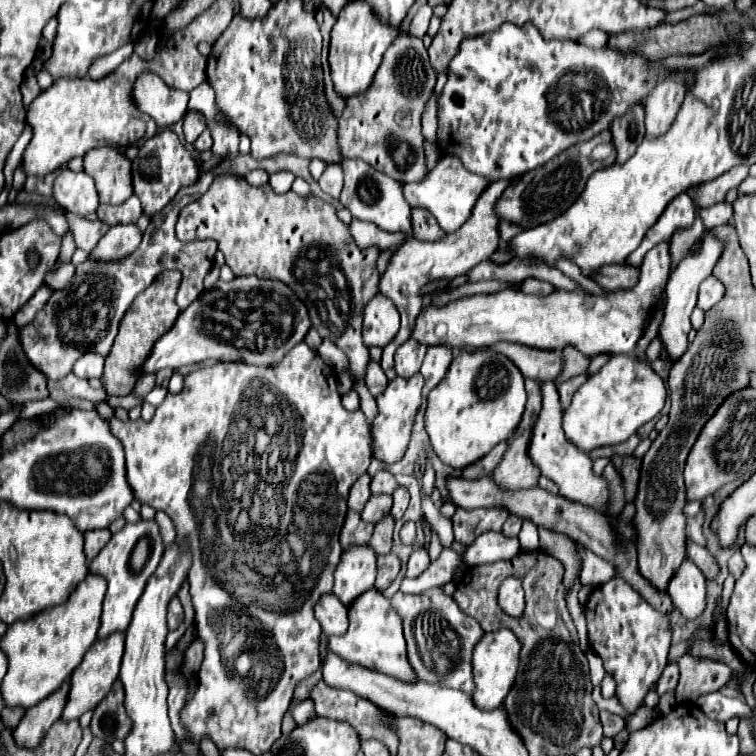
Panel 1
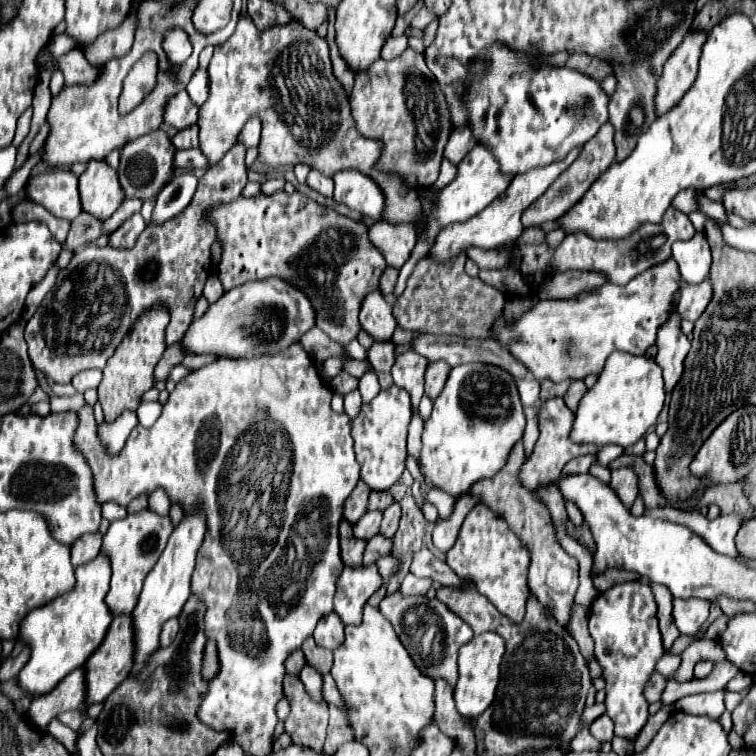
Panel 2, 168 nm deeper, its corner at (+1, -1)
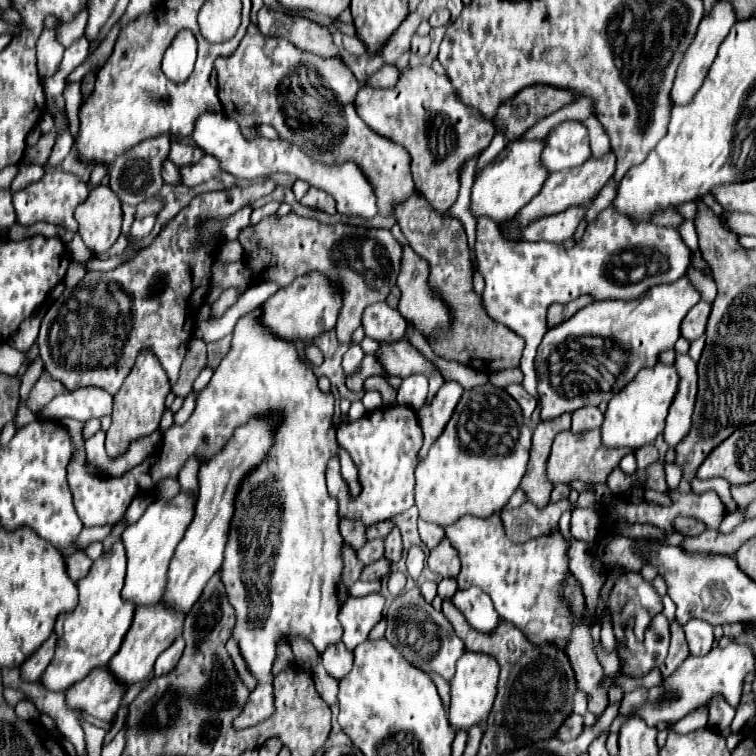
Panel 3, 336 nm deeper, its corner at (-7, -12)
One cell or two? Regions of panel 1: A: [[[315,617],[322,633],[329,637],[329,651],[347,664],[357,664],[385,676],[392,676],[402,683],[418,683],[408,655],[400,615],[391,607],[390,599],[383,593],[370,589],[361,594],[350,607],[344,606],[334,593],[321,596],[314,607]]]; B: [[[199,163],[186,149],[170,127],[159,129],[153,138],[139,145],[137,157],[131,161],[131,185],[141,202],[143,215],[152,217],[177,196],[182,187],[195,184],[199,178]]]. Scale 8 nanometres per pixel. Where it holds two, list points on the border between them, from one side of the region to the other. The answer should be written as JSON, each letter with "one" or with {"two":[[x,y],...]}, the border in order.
{"A":{"two":[[349,607],[347,609],[348,626],[345,631],[339,635],[328,636]]},"B":"one"}

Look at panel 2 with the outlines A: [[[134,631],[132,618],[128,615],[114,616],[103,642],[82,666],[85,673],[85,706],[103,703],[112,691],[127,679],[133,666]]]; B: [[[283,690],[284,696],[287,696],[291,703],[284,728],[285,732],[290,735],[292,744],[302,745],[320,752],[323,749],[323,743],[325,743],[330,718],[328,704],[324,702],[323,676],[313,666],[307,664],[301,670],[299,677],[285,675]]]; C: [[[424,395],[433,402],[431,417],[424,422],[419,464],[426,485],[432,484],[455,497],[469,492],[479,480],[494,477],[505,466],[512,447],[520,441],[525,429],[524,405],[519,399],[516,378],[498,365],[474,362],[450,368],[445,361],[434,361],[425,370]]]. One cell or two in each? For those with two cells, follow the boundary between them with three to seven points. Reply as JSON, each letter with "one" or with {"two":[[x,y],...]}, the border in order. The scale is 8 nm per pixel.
{"A":"one","B":{"two":[[299,677],[305,691],[314,700],[323,702]]},"C":{"two":[[451,368],[442,389],[432,401]]}}

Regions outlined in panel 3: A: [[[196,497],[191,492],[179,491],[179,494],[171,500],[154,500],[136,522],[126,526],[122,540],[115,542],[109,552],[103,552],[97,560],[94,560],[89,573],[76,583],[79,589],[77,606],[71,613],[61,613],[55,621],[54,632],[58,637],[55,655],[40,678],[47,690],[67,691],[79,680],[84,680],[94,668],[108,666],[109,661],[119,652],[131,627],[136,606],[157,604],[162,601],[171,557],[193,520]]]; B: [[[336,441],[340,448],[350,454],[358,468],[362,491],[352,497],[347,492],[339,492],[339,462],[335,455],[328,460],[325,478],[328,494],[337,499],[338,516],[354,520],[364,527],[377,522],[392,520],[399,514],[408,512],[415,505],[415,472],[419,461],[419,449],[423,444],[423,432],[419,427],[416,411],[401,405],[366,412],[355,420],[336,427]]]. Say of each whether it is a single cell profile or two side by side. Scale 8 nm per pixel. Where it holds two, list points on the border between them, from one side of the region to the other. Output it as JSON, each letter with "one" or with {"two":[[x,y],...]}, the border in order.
{"A":{"two":[[121,540],[126,557],[121,595],[136,605]]},"B":"one"}

